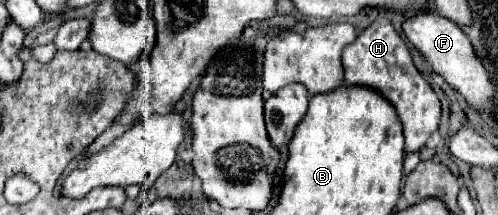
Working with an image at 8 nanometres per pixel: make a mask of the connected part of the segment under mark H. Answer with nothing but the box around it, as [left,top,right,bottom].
[342,18,442,150]

